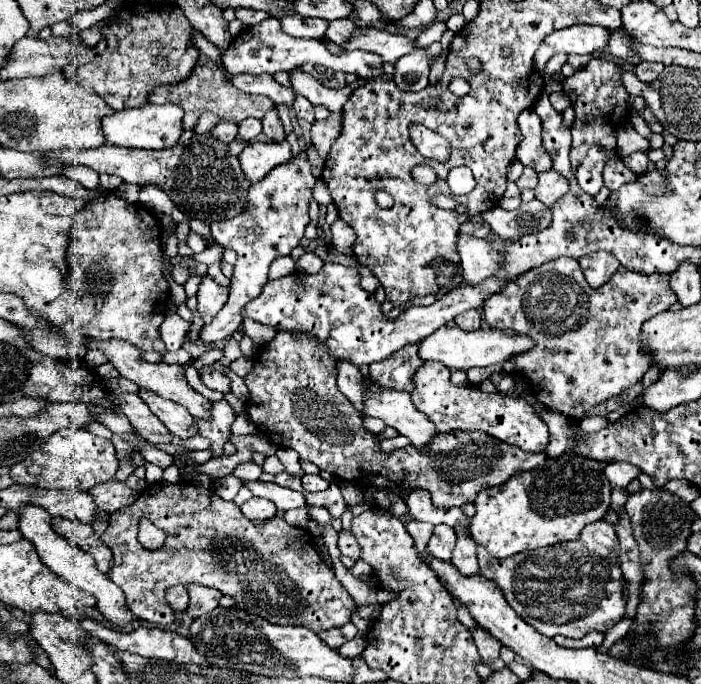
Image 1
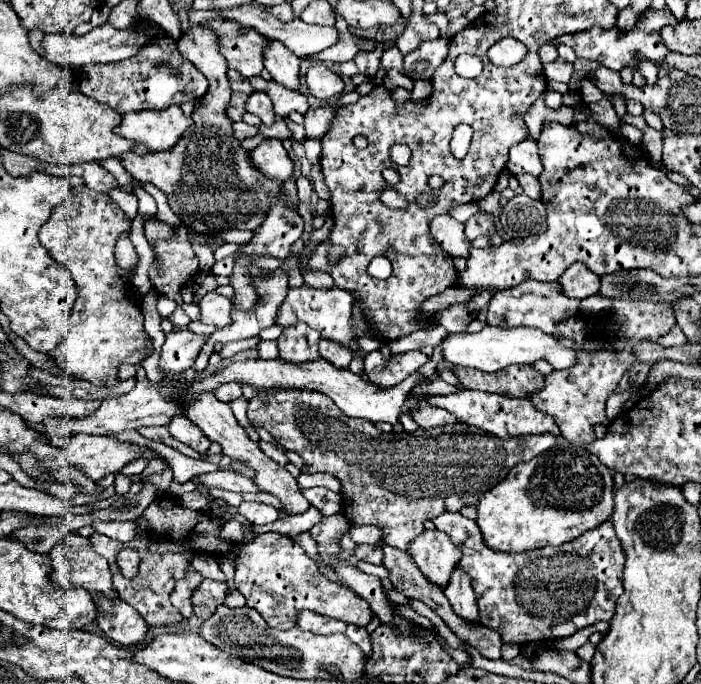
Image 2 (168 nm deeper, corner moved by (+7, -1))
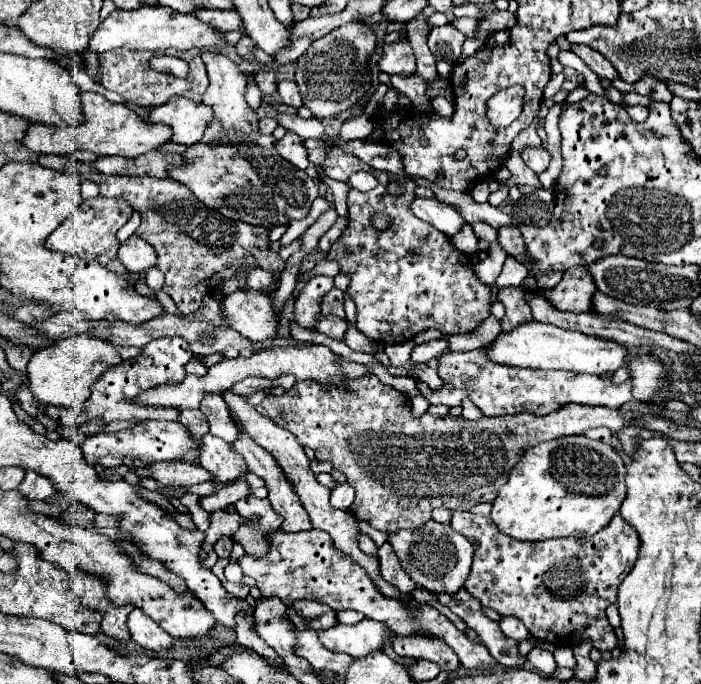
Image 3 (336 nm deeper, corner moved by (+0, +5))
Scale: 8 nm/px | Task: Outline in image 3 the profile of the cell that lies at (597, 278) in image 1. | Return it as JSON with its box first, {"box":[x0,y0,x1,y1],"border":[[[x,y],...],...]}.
{"box":[543,267,595,311],"border":[[[573,267],[563,273],[563,281],[555,289],[543,291],[543,297],[547,297],[557,309],[561,311],[589,311],[591,309],[591,293],[595,293],[595,281],[591,281],[591,275],[587,269]]]}

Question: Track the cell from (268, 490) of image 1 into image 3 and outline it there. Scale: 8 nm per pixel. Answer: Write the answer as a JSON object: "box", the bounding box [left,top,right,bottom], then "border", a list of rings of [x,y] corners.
{"box":[149,461,211,487],"border":[[[163,461],[163,463],[153,463],[149,465],[149,471],[153,479],[157,479],[163,485],[173,485],[173,487],[187,487],[203,481],[211,481],[211,473],[203,469],[201,465],[187,465],[187,463],[173,463],[173,461]]]}

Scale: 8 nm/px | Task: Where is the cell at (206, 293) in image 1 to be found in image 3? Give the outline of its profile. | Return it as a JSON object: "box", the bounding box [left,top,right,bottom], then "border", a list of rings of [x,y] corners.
{"box":[221,291,279,341],"border":[[[235,291],[223,297],[221,313],[235,331],[251,341],[269,339],[277,331],[279,315],[271,309],[271,297],[251,291]]]}

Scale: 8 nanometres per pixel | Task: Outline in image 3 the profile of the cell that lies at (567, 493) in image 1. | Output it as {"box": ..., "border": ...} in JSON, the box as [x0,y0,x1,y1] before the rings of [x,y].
{"box":[491,435,627,541],"border":[[[585,435],[539,443],[511,469],[507,485],[493,501],[491,519],[497,529],[519,541],[587,537],[599,533],[625,499],[627,469],[619,453]]]}

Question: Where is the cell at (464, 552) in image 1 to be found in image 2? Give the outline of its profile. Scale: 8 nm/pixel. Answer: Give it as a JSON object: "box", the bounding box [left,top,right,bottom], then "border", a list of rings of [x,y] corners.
{"box":[444,567,480,623],"border":[[[456,567],[456,571],[452,573],[452,583],[448,583],[444,595],[448,597],[454,613],[460,619],[464,619],[466,623],[480,623],[476,595],[472,591],[472,585],[468,583],[468,575],[464,575],[460,567]]]}

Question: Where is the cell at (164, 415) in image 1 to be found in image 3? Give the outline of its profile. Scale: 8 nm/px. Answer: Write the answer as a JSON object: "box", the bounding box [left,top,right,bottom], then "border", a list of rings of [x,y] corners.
{"box":[199,433,247,483],"border":[[[211,433],[203,435],[203,449],[199,453],[199,463],[215,475],[217,483],[237,479],[247,469],[243,457],[237,455],[227,441]]]}

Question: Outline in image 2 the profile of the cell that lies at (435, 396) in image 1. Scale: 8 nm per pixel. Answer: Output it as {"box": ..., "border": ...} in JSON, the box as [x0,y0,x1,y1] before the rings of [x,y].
{"box":[412,395,456,429],"border":[[[418,395],[416,399],[420,401],[420,409],[414,411],[412,417],[414,417],[414,421],[416,421],[422,429],[456,423],[456,419],[452,419],[452,415],[448,415],[448,411],[442,411],[442,409],[436,409],[436,407],[428,405],[428,403],[424,401],[424,395]]]}

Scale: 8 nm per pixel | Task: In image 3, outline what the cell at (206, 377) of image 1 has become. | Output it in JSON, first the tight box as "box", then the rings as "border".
{"box":[229,377,271,397],"border":[[[249,377],[249,379],[243,379],[243,381],[235,383],[235,387],[231,387],[229,391],[247,397],[247,395],[253,395],[253,393],[263,391],[263,389],[267,389],[267,387],[271,387],[271,381],[267,381],[267,379],[259,379],[259,377]]]}

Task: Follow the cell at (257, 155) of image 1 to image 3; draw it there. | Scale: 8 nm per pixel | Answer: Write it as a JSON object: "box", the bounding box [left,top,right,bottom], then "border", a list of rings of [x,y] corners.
{"box":[275,131,309,169],"border":[[[287,131],[283,139],[275,141],[275,149],[283,159],[287,159],[291,165],[295,165],[299,169],[305,169],[309,165],[307,149],[303,147],[303,139],[299,139],[299,135],[295,135],[291,131]]]}

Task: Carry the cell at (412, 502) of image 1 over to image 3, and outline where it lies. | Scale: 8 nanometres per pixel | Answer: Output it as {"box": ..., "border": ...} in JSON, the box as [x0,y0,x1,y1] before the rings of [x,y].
{"box":[451,511,641,651],"border":[[[453,511],[451,527],[467,539],[475,539],[475,557],[471,573],[465,581],[465,589],[473,597],[477,597],[483,603],[483,607],[495,609],[503,617],[511,615],[521,619],[527,631],[539,641],[573,647],[583,639],[591,639],[593,647],[597,647],[599,651],[611,651],[617,645],[617,637],[605,617],[605,609],[617,603],[617,587],[633,569],[641,545],[637,531],[621,515],[615,515],[605,529],[591,537],[563,537],[539,543],[511,539],[499,533],[499,529],[495,529],[491,517],[475,515],[471,511]]]}

